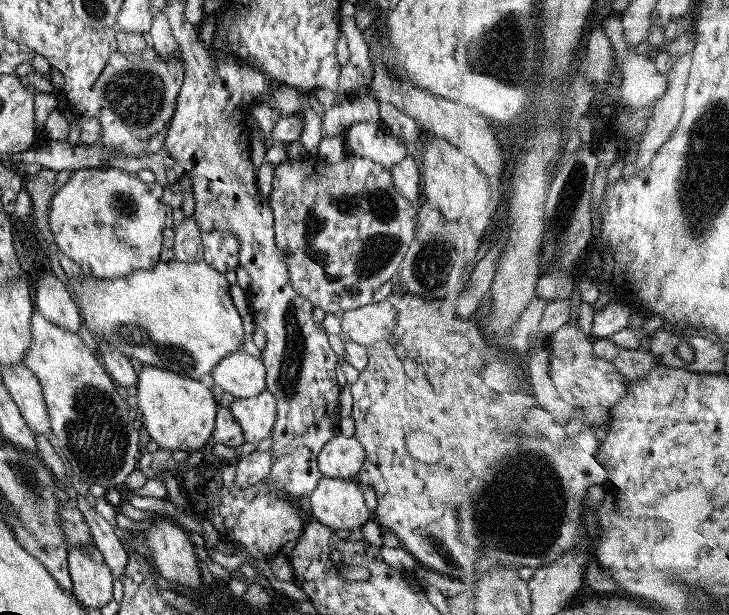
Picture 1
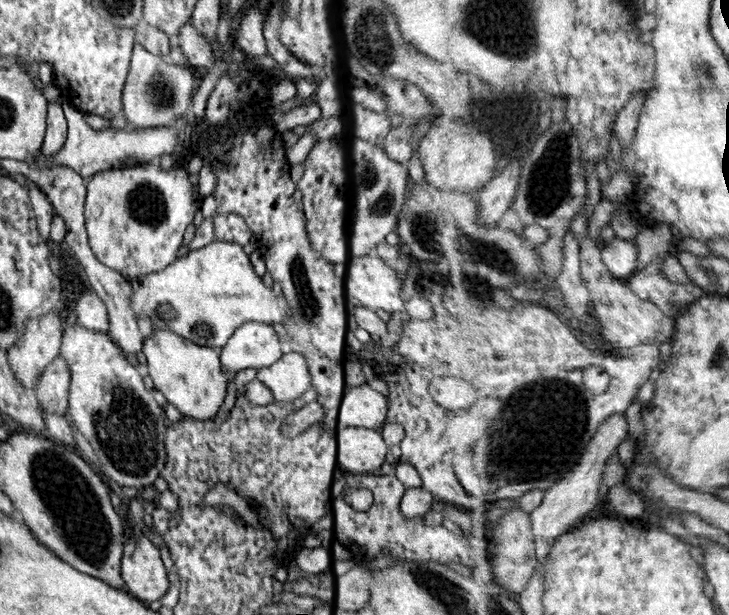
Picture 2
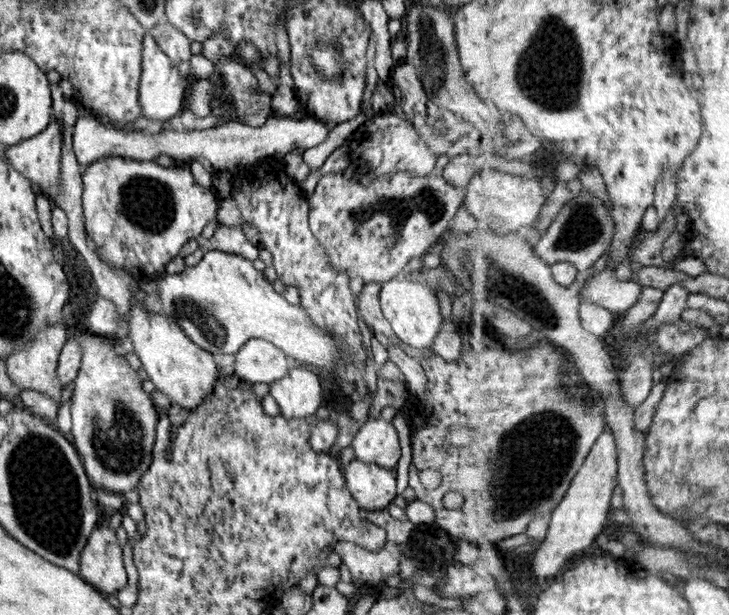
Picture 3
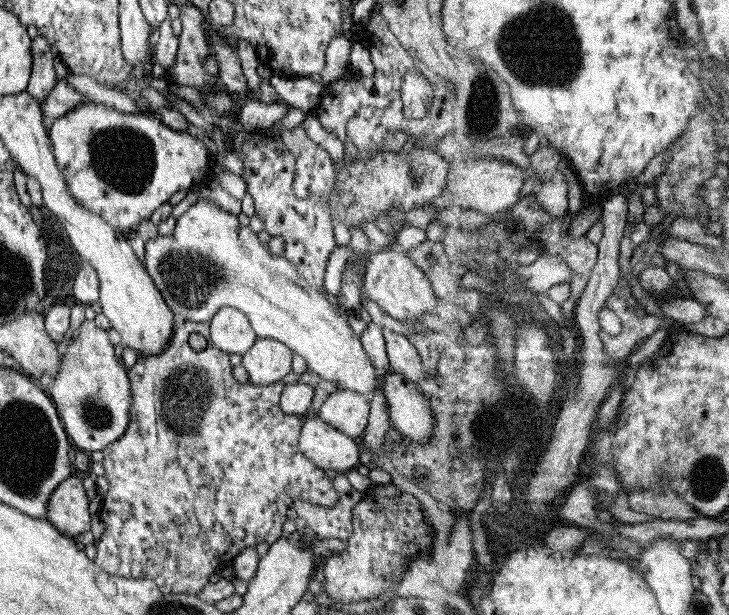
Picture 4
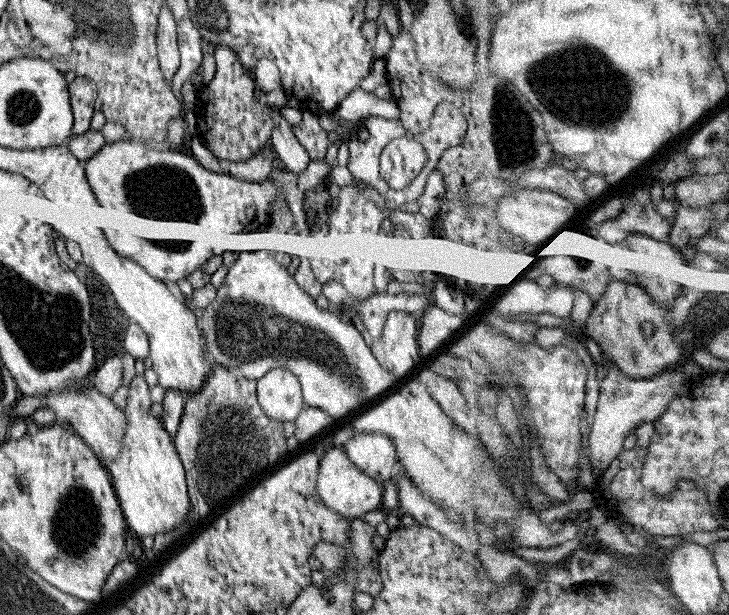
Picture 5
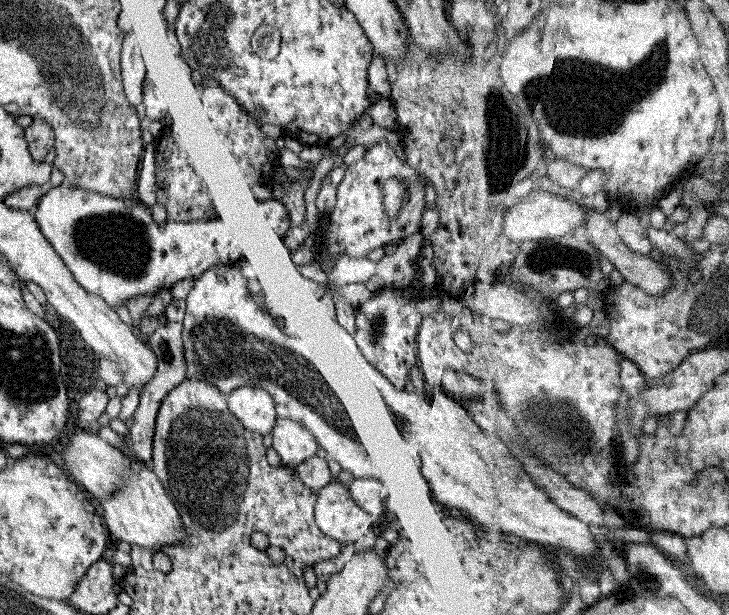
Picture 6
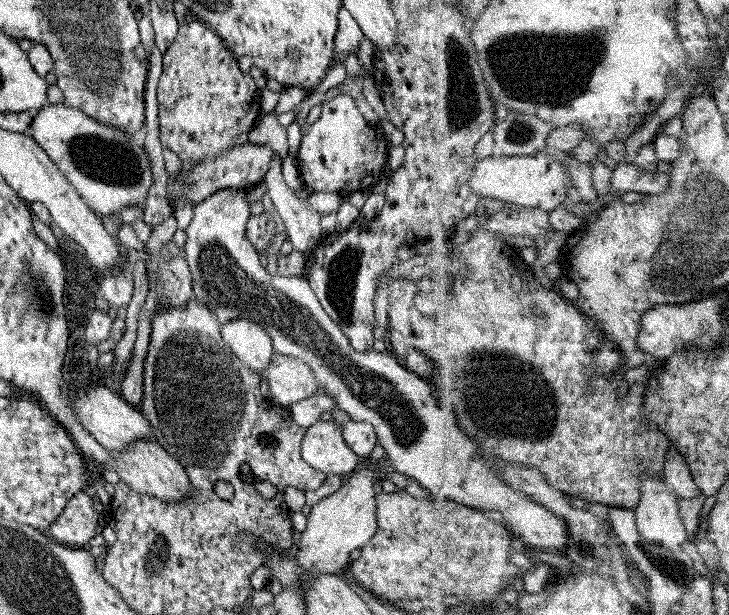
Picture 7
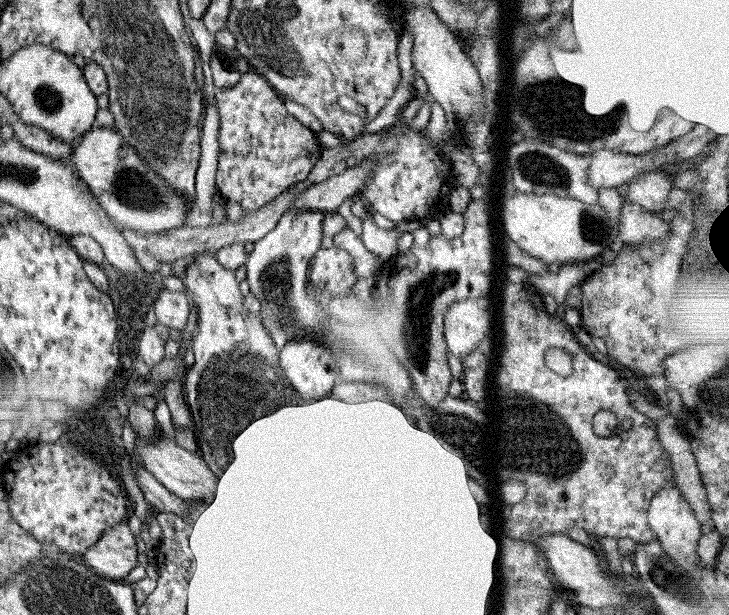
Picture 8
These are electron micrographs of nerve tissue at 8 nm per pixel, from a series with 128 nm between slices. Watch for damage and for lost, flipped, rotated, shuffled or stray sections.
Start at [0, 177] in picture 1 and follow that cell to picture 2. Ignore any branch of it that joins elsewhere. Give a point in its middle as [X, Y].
[41, 205]

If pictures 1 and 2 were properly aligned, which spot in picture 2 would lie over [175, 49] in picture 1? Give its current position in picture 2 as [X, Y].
[190, 44]

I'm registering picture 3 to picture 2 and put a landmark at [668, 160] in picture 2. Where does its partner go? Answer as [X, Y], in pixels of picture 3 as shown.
[703, 210]

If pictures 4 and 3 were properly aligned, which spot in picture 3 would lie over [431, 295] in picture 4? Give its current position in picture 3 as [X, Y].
[456, 327]

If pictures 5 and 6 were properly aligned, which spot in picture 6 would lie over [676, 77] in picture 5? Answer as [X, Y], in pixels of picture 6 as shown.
[661, 80]

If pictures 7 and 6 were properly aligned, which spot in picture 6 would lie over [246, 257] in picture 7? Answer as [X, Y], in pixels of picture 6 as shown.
[257, 322]

